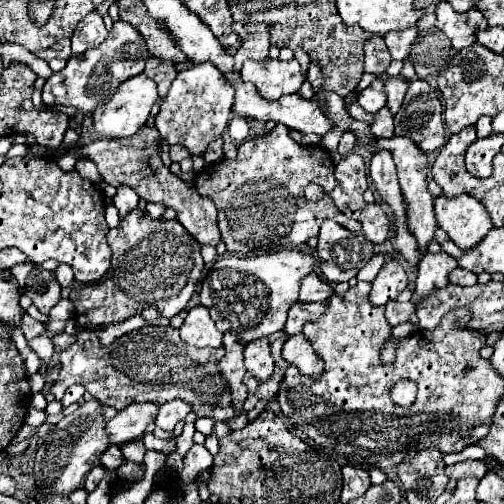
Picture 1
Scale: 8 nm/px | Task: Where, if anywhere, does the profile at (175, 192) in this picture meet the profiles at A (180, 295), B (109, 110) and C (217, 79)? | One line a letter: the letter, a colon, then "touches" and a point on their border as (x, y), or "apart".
A: touches (188, 231)
B: touches (125, 137)
C: touches (158, 132)

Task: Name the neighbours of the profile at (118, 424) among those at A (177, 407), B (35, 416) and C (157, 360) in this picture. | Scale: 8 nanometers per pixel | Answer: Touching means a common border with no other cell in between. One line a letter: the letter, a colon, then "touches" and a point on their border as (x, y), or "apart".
A: touches (157, 413)
B: apart
C: touches (140, 402)

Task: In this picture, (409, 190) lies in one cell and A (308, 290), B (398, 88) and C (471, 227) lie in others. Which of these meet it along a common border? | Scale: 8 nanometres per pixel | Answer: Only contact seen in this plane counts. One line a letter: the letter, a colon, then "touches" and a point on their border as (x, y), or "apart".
A: apart
B: apart
C: touches (434, 213)

